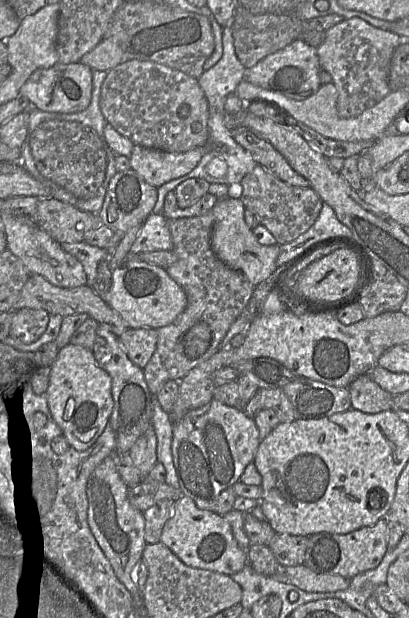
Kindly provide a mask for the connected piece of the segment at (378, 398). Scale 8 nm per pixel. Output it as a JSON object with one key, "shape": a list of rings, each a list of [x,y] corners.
{"shape":[[[367,374],[359,375],[348,386],[351,408],[365,413],[393,409],[393,395],[382,389]]]}

